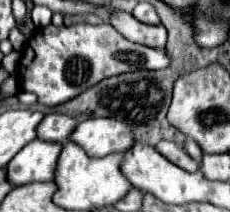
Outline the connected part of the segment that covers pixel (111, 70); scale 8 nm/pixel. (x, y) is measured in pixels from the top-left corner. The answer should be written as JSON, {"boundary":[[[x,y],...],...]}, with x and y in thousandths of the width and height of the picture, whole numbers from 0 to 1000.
{"boundary":[[[435,108],[435,118],[278,118],[278,127],[183,127],[148,146],[139,184],[122,193],[122,222],[104,231],[104,259],[87,278],[78,325],[78,401],[96,429],[130,429],[165,448],[165,476],[183,495],[235,505],[278,476],[304,476],[313,458],[348,448],[357,429],[391,420],[400,401],[435,392],[443,373],[470,373],[487,354],[557,344],[557,335],[609,335],[609,325],[713,325],[730,316],[739,278],[713,231],[661,231],[600,203],[557,193],[487,118]]]}

